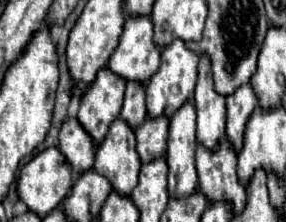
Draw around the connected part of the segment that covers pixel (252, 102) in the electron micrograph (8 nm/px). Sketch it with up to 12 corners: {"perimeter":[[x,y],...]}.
{"perimeter":[[251,85],[227,97],[227,139],[243,147],[247,115],[257,107]]}

